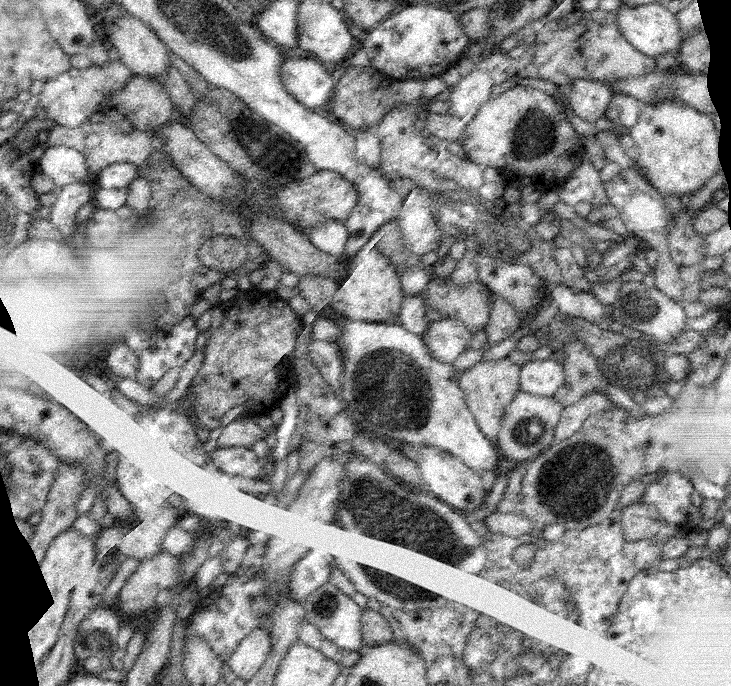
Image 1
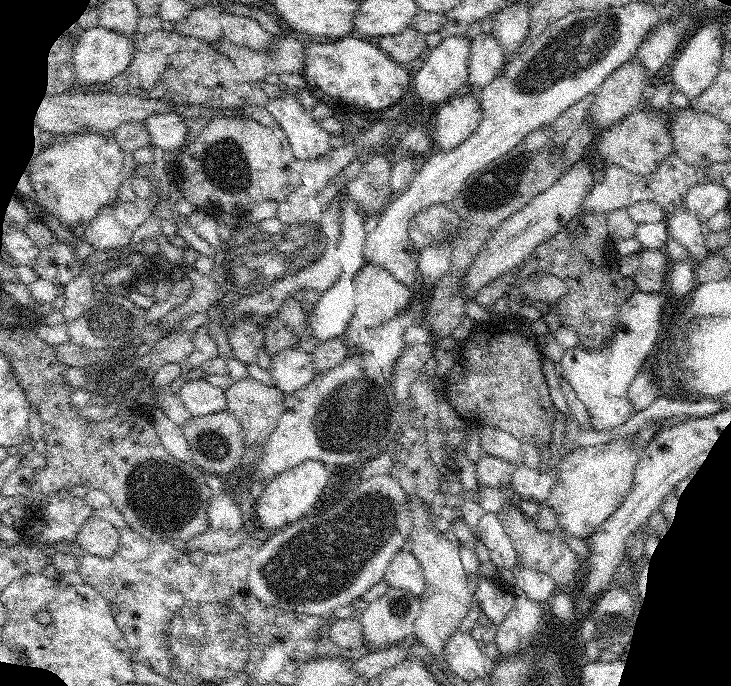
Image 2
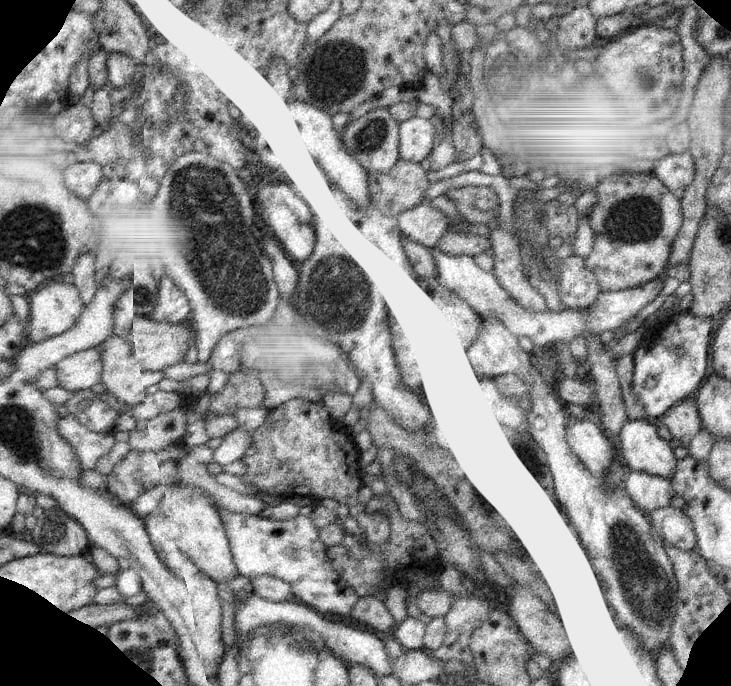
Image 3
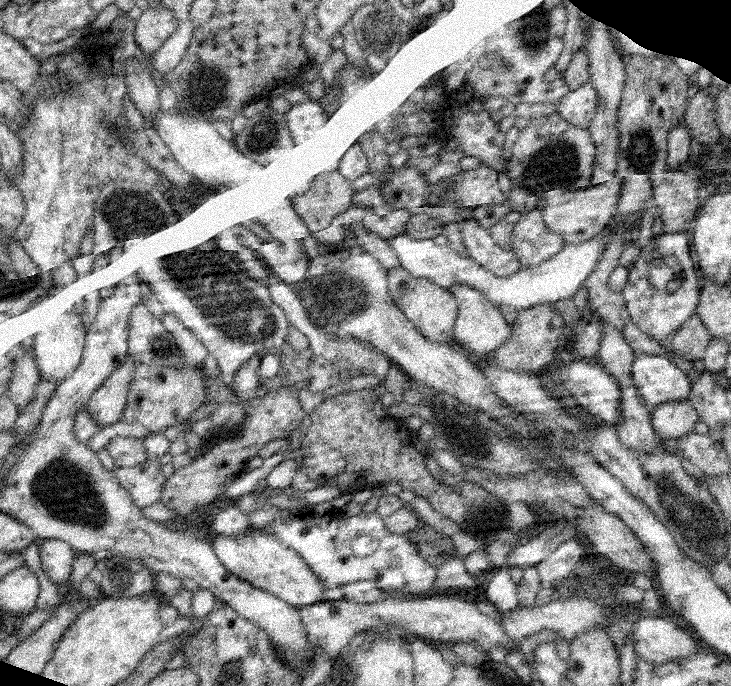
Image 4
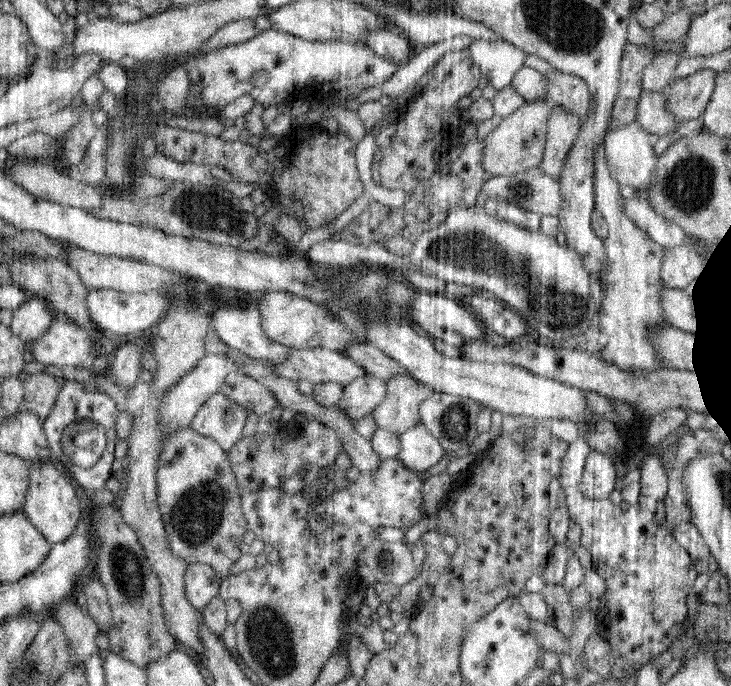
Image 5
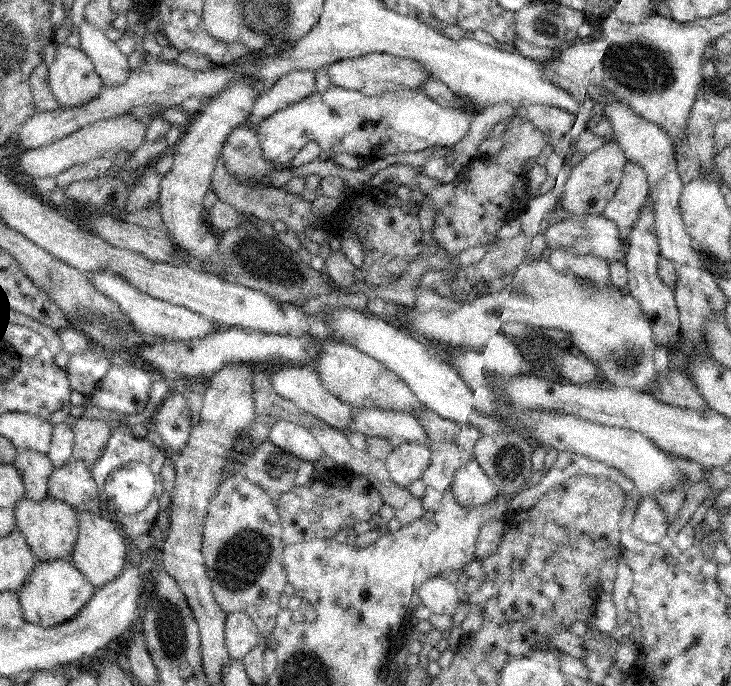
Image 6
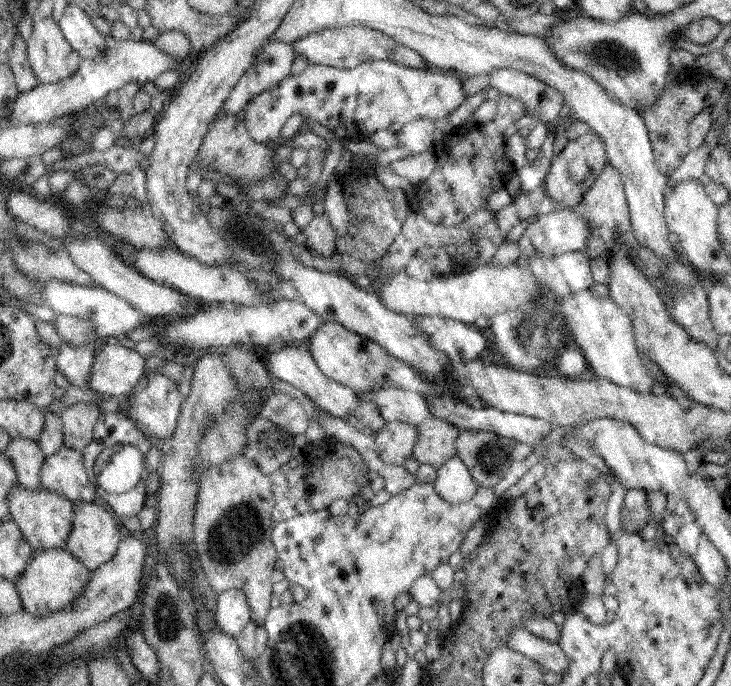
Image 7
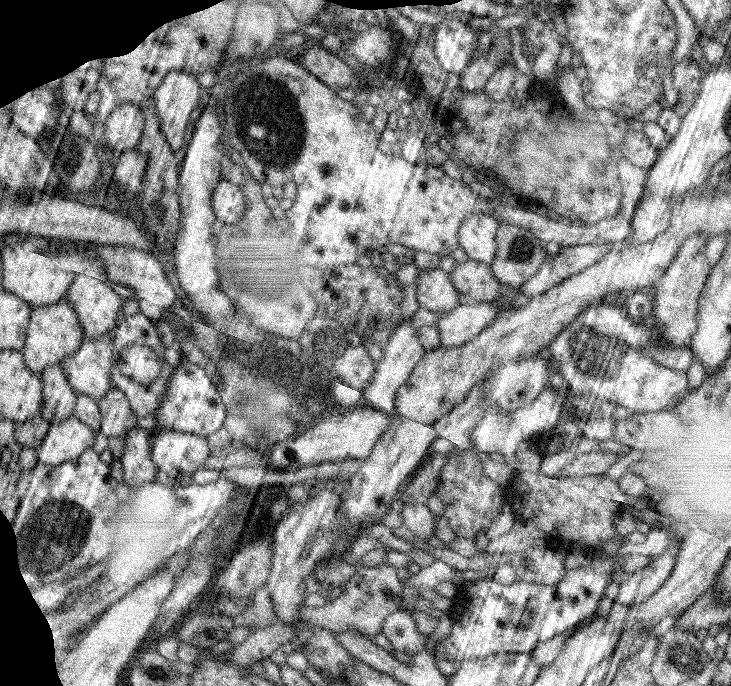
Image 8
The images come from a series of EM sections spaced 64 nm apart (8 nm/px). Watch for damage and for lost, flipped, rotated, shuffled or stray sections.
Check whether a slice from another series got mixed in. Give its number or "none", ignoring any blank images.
none

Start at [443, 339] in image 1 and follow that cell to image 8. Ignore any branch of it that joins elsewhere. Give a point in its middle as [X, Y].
[436, 292]

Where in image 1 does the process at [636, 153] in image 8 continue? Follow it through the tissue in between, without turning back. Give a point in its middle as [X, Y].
[640, 522]

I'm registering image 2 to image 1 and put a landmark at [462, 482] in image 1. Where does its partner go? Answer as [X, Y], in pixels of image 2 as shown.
[275, 504]

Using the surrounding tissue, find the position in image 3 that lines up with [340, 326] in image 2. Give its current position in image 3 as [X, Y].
[453, 285]

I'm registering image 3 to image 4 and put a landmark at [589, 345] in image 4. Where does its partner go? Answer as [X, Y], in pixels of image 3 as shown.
[591, 396]

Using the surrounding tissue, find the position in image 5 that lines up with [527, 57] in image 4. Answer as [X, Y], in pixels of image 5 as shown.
[269, 612]

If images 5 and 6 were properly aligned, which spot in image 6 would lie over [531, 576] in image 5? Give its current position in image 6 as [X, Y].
[580, 619]

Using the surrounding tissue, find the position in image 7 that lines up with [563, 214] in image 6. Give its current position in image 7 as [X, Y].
[541, 207]

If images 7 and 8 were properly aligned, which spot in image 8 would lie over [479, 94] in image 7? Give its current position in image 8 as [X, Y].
[613, 579]

